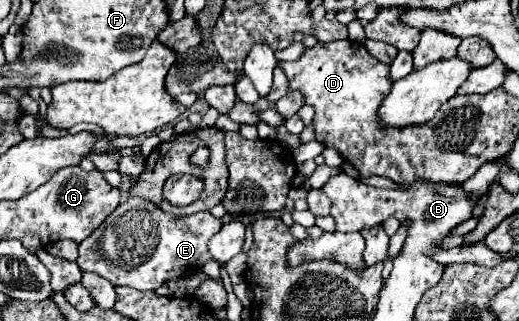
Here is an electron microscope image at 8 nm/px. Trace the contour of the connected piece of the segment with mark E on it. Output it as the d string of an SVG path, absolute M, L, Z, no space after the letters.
M129 197L105 219L105 225L101 225L101 229L97 229L97 233L93 233L93 235L89 235L89 239L81 241L77 265L81 267L81 271L101 273L101 277L111 281L113 285L129 285L139 291L155 291L169 279L197 273L211 259L207 243L221 227L223 227L223 221L213 217L209 211L177 217L171 213L163 213L155 203L144 198Z

